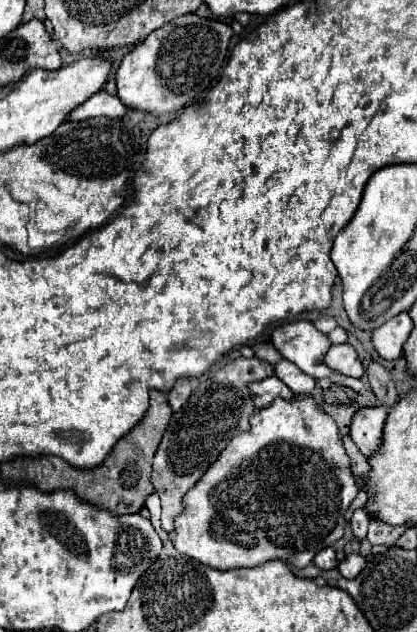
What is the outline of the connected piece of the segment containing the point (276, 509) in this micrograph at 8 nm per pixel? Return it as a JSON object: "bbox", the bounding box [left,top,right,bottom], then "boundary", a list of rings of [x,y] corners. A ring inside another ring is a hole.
{"bbox":[175,395,359,571],"boundary":[[[295,395],[291,401],[277,397],[267,409],[257,409],[249,425],[249,431],[237,433],[227,449],[219,453],[215,465],[185,495],[183,513],[175,517],[175,549],[221,571],[255,567],[271,559],[307,567],[321,549],[331,547],[343,537],[343,511],[347,511],[359,491],[337,423],[317,405],[315,397]]]}

